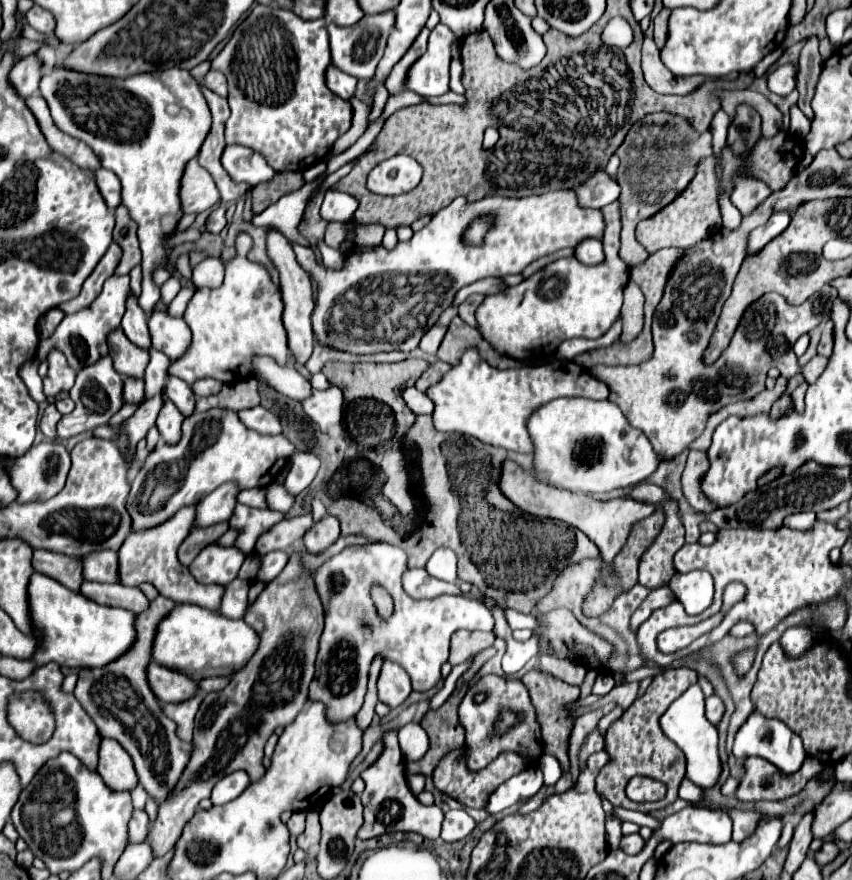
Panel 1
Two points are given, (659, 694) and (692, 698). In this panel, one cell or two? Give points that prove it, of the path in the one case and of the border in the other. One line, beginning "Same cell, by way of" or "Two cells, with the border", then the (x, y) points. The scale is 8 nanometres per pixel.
Two cells, with the border (685, 777), (686, 759), (684, 753), (675, 742), (672, 742), (662, 732), (659, 719), (674, 700), (677, 700), (684, 694), (690, 686), (699, 683)

